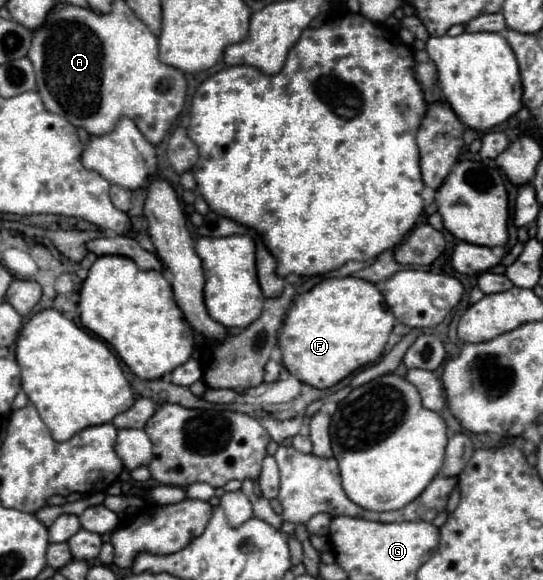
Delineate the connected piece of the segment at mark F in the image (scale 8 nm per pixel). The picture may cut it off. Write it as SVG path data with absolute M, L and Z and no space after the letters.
M358 277L326 279L294 299L294 303L284 319L284 327L282 327L282 333L278 339L278 345L282 351L282 363L302 383L308 383L316 389L328 389L328 387L340 383L350 373L354 373L356 369L360 369L368 363L374 363L382 355L394 323L396 323L394 313L386 307L384 295L380 293L378 285L358 279Z

